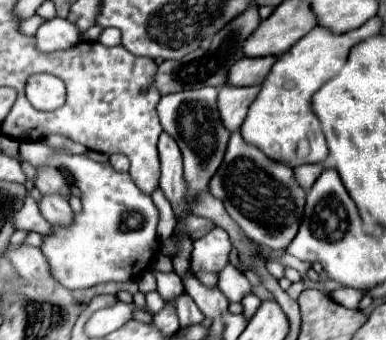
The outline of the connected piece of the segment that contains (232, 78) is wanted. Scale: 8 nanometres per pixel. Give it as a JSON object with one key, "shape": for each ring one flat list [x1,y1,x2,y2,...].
{"shape":[[243,57,229,67,225,83,233,87,261,85,273,63,275,63,275,57,257,57,257,59]]}

